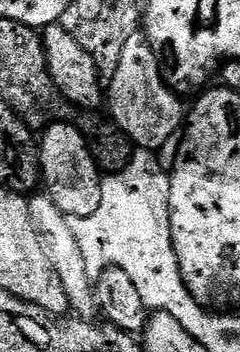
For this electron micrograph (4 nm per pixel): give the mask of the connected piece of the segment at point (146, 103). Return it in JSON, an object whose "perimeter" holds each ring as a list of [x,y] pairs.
{"perimeter":[[[144,34],[127,37],[127,45],[123,45],[123,57],[119,57],[119,65],[107,87],[107,107],[113,110],[113,122],[138,148],[158,149],[177,130],[177,134],[182,130],[181,103],[176,98],[180,99],[165,82],[159,57],[151,49]]]}

